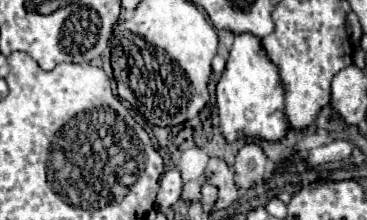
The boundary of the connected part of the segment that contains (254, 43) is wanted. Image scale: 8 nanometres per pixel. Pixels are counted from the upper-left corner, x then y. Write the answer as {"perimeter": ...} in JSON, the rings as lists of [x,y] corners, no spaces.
{"perimeter":[[[238,34],[230,50],[224,74],[216,86],[220,132],[228,142],[234,140],[282,140],[286,136],[284,120],[284,88],[276,64],[260,48],[260,40],[252,34]]]}

